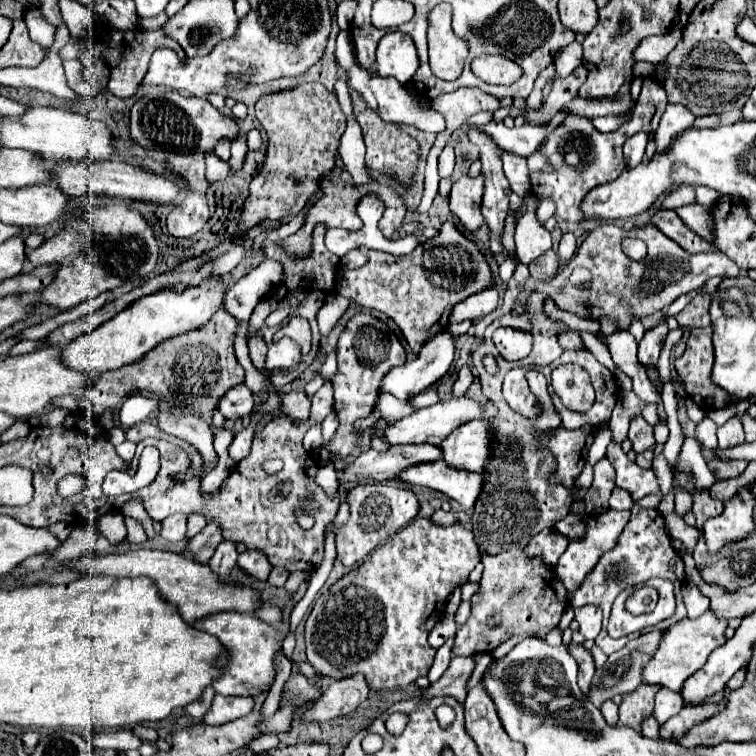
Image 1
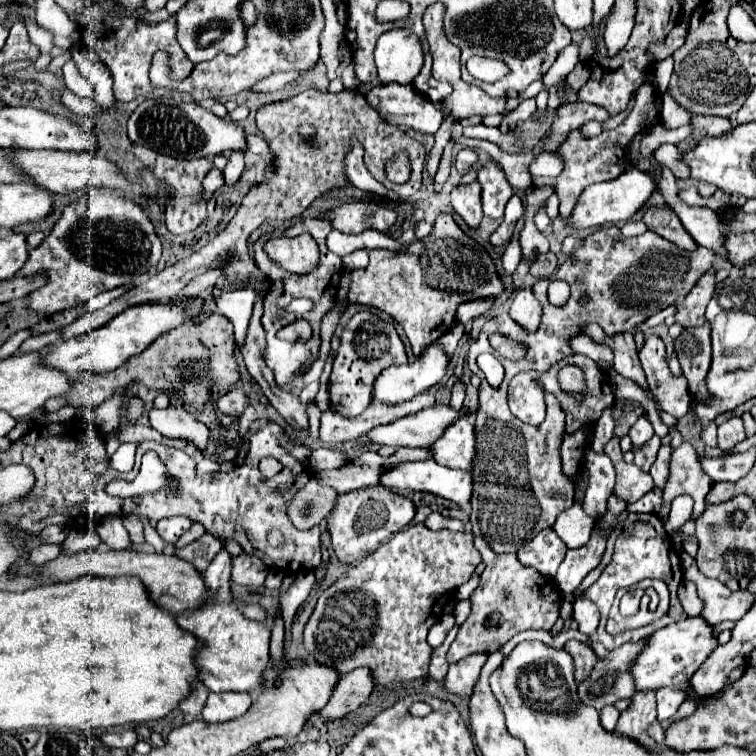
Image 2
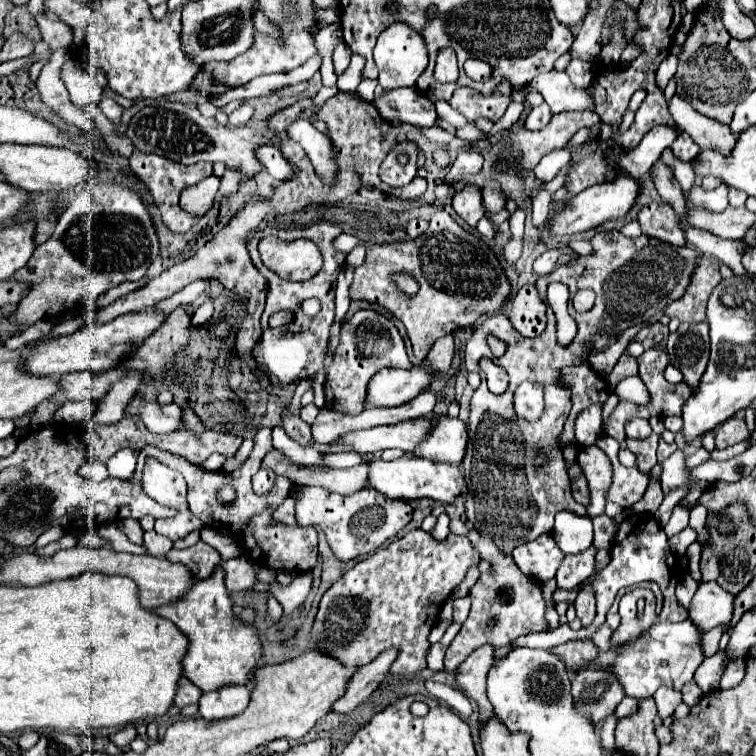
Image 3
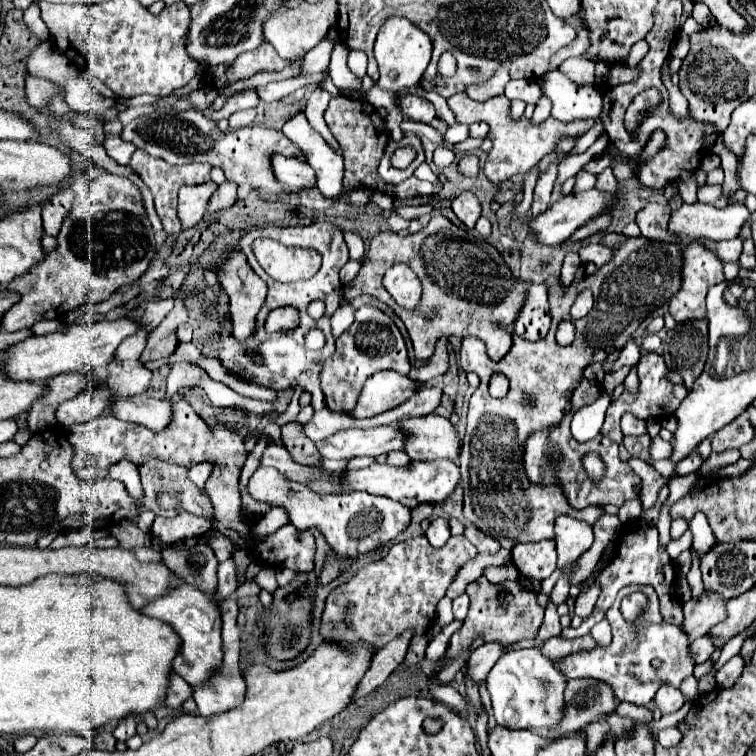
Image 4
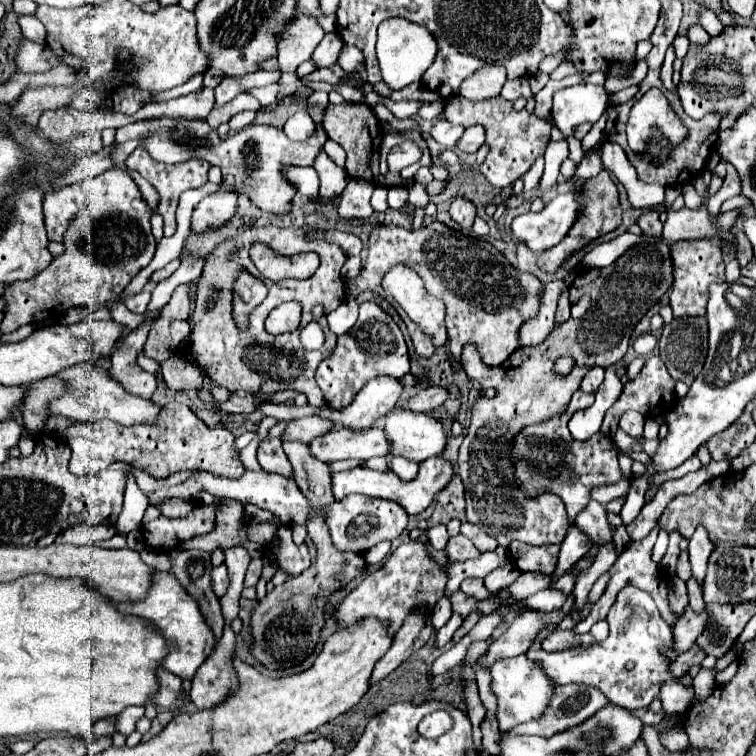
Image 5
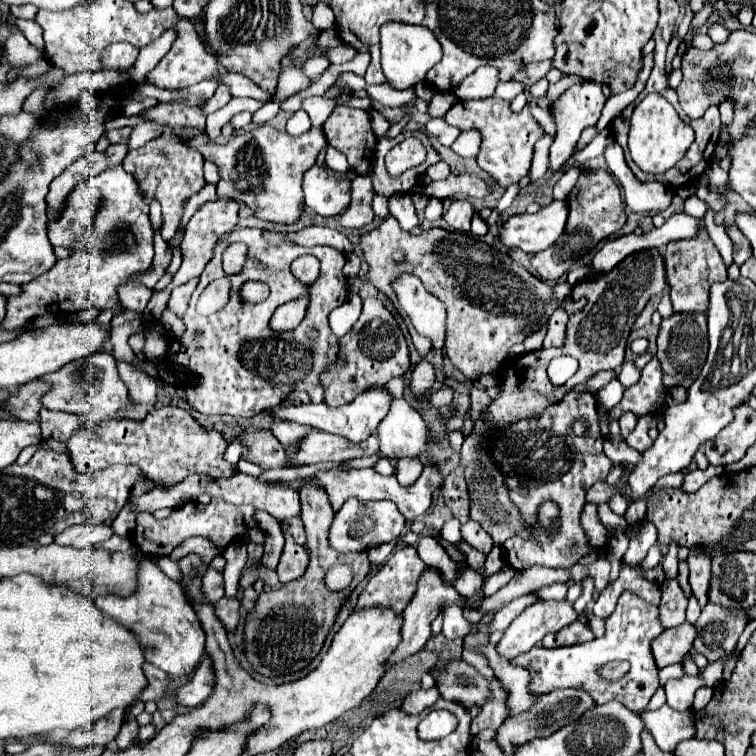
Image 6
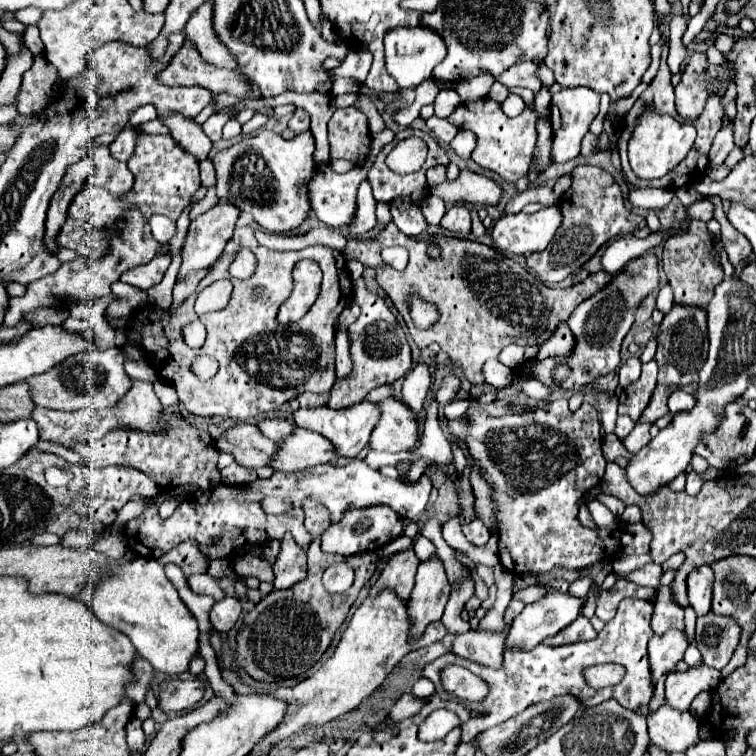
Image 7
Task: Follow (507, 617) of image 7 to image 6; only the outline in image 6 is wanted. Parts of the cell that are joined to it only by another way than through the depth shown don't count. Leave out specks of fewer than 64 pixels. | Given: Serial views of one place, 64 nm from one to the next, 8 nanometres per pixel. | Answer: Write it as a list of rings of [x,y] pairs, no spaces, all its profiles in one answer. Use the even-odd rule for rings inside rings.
[[[528,594],[528,596],[522,596],[522,598],[512,600],[508,606],[504,606],[502,610],[498,610],[498,612],[494,614],[492,622],[488,624],[490,634],[492,634],[492,632],[504,632],[504,628],[508,628],[508,624],[510,624],[524,608],[528,608],[528,606],[534,604],[536,600],[540,600],[536,594]]]

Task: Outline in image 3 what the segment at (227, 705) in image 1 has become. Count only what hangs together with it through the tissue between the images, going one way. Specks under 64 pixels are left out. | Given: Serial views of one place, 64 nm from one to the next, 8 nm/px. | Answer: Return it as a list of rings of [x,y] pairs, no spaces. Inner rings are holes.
[[[232,686],[220,688],[220,692],[204,692],[200,698],[200,714],[204,720],[224,720],[238,716],[250,702],[250,690]]]

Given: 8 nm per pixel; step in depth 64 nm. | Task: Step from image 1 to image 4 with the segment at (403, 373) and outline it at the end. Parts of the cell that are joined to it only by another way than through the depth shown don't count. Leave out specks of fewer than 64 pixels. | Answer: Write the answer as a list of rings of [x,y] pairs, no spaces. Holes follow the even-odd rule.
[[[396,370],[376,372],[376,376],[370,376],[368,384],[364,384],[364,392],[360,394],[356,412],[352,412],[352,416],[368,418],[396,408],[412,398],[416,394],[416,388],[418,382],[408,374],[400,374]]]

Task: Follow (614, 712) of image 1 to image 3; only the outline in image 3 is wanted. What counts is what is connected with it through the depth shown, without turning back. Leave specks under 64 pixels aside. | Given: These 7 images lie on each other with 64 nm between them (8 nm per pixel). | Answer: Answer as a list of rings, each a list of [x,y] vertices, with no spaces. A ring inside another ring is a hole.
[[[608,714],[604,720],[602,720],[602,726],[600,726],[600,738],[604,740],[604,748],[612,748],[614,746],[614,728],[618,724],[618,718],[616,714]]]

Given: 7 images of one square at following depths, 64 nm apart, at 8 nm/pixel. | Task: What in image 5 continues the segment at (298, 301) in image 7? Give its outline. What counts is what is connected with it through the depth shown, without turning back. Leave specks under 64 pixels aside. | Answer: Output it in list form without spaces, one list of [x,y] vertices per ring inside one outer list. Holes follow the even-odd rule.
[[[252,244],[250,258],[260,270],[260,274],[270,280],[308,278],[318,270],[320,265],[319,256],[314,252],[280,256],[268,244]],[[287,302],[279,305],[270,312],[266,320],[266,332],[268,334],[282,334],[292,332],[300,324],[300,305],[294,302]]]

